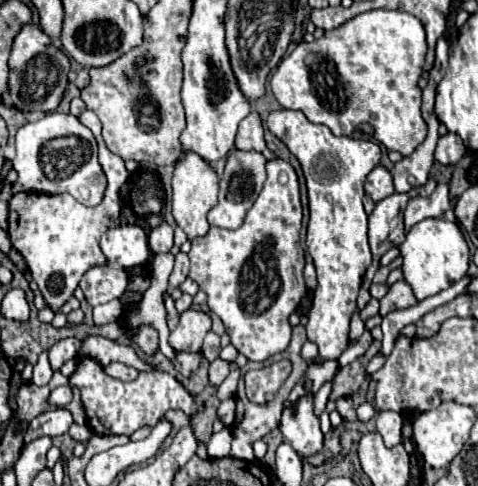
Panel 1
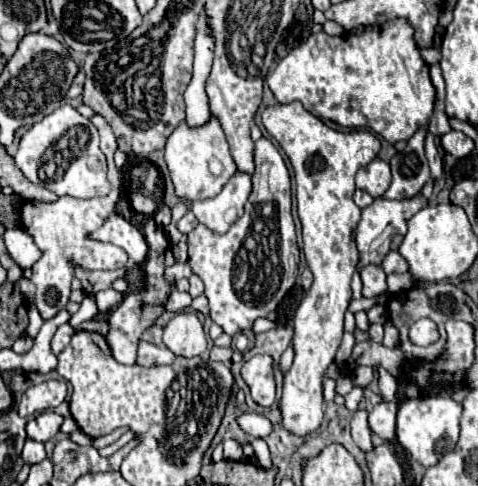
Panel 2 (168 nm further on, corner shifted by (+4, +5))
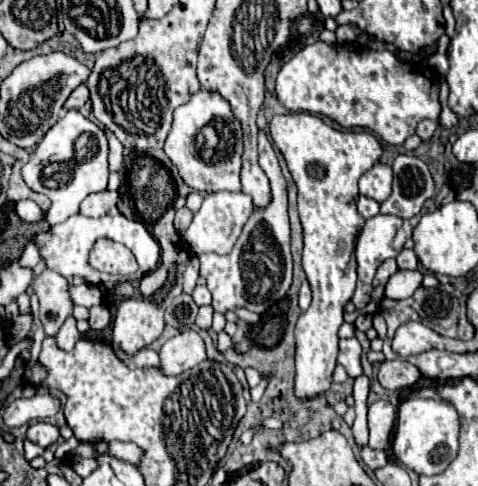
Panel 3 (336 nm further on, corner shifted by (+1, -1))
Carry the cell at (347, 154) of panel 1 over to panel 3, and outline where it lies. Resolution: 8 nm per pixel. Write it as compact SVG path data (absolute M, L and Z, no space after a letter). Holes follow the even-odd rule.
M307 112L275 116L271 120L271 138L281 150L299 194L297 204L305 242L303 270L313 300L299 316L295 328L295 396L311 398L331 386L331 374L337 364L337 330L343 324L343 306L351 300L357 282L355 240L365 224L357 212L357 182L379 160L381 146L377 138L365 130L341 132Z

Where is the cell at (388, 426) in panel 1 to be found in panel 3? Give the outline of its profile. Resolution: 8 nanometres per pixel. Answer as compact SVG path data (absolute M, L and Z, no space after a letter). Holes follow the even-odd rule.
M377 400L369 406L369 448L385 450L395 426L397 410L387 400Z

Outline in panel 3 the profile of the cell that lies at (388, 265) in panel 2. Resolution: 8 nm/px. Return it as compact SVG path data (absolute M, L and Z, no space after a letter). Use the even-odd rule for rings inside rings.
M407 248L397 256L397 264L401 270L417 270L419 268L419 260L417 260L415 252L407 250Z

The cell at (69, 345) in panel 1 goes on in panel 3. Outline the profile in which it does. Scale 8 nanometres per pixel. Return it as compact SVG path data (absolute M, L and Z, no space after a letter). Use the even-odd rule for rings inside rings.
M69 316L65 320L65 324L61 326L59 334L57 334L57 344L59 344L61 350L71 350L79 338L81 338L81 334L79 334L79 330L75 326L75 318Z

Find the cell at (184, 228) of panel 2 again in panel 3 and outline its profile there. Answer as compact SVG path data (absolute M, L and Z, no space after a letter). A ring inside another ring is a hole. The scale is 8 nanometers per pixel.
M179 208L177 210L177 214L175 214L175 228L183 234L187 228L189 228L189 224L191 224L191 218L193 218L193 212L189 210L189 208Z

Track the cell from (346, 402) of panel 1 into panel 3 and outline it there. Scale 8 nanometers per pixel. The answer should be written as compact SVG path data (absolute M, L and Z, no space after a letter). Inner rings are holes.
M365 446L365 448L361 450L361 460L363 460L371 470L377 470L377 468L381 468L381 466L385 466L385 464L389 462L389 458L387 458L387 454L385 454L383 450L371 450L369 446Z

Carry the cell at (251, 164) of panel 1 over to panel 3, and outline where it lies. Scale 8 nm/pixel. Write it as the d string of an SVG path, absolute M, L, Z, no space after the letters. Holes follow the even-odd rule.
M215 192L207 194L199 212L193 216L191 226L183 234L183 241L191 254L199 256L205 252L215 252L215 254L229 254L233 250L245 222L249 220L249 214L253 212L253 202L247 194L243 192Z

